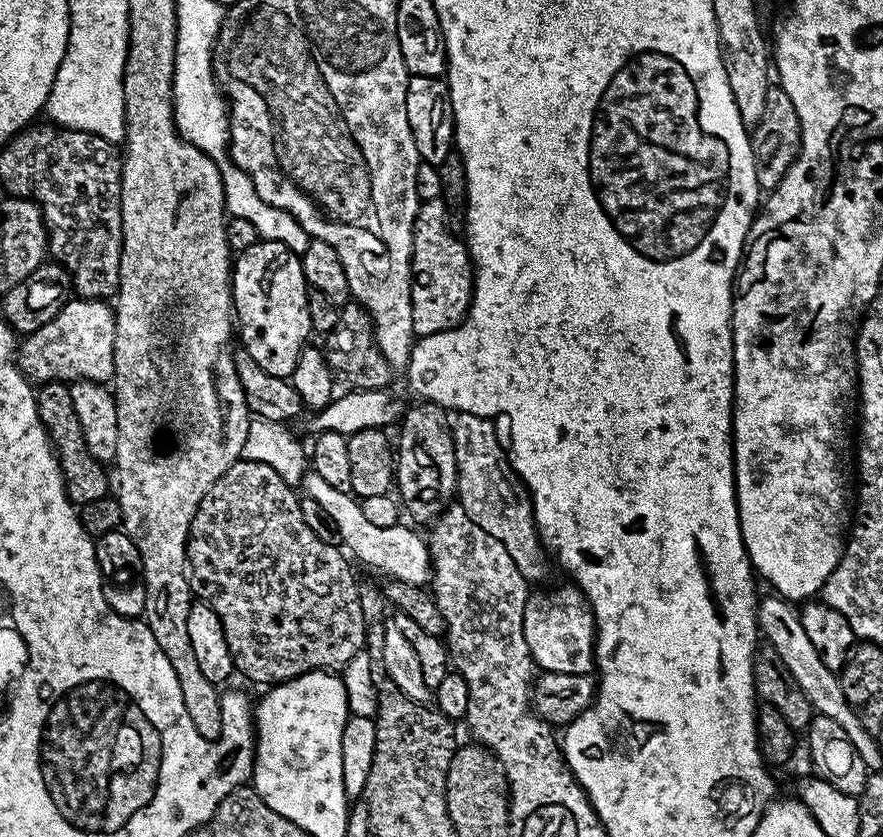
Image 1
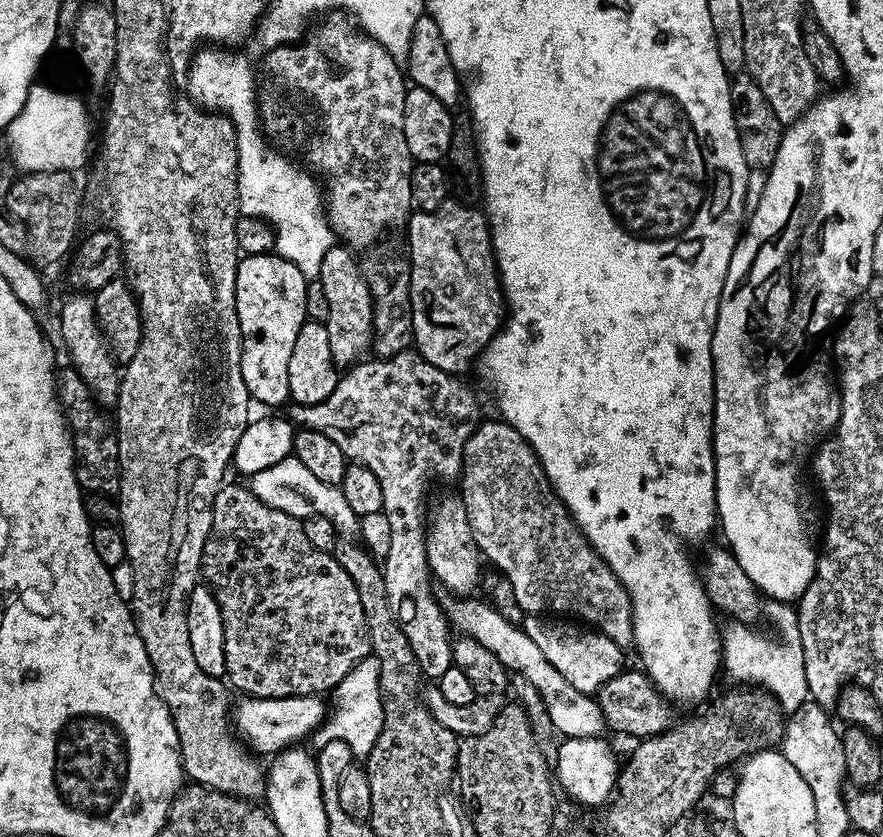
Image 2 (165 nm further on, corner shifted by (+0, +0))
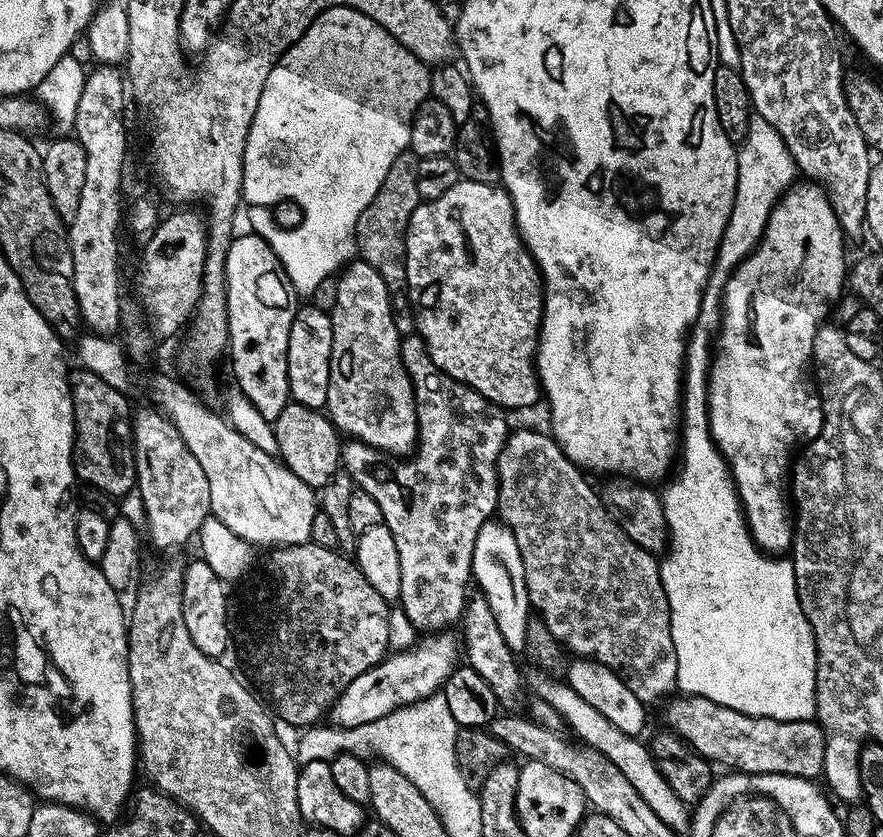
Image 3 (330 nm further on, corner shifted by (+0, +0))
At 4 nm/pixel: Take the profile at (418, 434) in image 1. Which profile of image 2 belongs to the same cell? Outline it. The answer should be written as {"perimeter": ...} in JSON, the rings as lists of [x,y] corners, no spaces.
{"perimeter":[[[459,494],[444,496],[436,505],[431,505],[426,516],[427,540],[425,542],[428,555],[428,568],[431,575],[441,580],[448,587],[447,591],[454,597],[471,597],[476,592],[475,588],[480,584],[480,564],[482,557],[478,542],[474,542],[474,530],[470,530],[470,518],[466,518],[466,506]]]}

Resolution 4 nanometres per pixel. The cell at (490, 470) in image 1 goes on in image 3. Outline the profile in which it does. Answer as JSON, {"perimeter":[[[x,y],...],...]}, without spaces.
{"perimeter":[[[520,428],[517,432],[516,429],[509,431],[508,440],[504,443],[504,449],[497,462],[497,480],[500,487],[496,508],[498,520],[513,532],[518,550],[521,551],[531,611],[539,620],[546,622],[546,628],[554,634],[554,638],[558,638],[558,642],[564,645],[573,657],[597,660],[602,666],[614,670],[644,705],[652,706],[655,700],[663,701],[669,694],[677,691],[678,678],[678,654],[674,650],[674,638],[670,634],[670,606],[666,590],[662,586],[657,557],[626,538],[626,534],[614,522],[614,518],[610,518],[610,514],[605,510],[603,502],[600,501],[600,492],[588,485],[589,477],[561,450],[560,443],[547,431],[544,432],[535,432],[532,428]]]}

